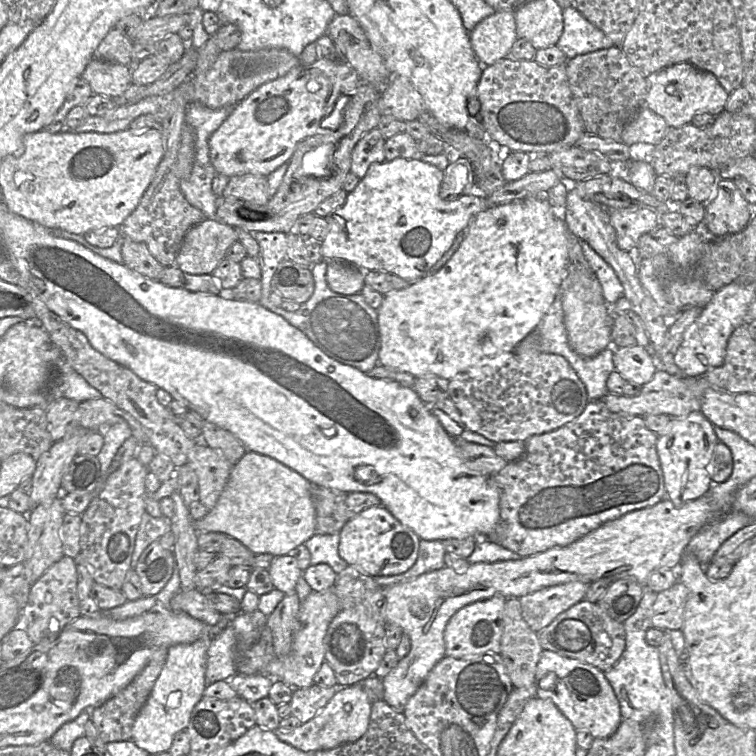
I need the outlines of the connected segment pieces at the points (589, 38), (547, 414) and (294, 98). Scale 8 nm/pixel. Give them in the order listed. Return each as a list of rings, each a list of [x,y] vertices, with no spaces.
[[[573,5],[564,8],[563,31],[556,43],[567,59],[614,45],[606,34],[588,21]]]
[[[530,330],[519,341],[516,348],[513,349],[509,354],[504,354],[502,357],[494,357],[484,360],[478,363],[476,366],[469,367],[466,370],[459,372],[449,380],[449,397],[452,399],[455,406],[457,407],[461,420],[465,424],[466,428],[484,436],[489,440],[492,440],[495,443],[517,440],[526,441],[533,435],[543,434],[556,430],[578,417],[584,411],[589,401],[584,383],[581,381],[570,363],[563,356],[554,353],[543,353],[536,349],[525,348],[521,346],[521,342],[531,331],[532,330]]]
[[[321,57],[312,64],[300,64],[293,68],[283,77],[277,78],[273,81],[267,82],[255,91],[253,91],[248,97],[239,102],[230,116],[223,122],[223,124],[212,134],[209,139],[209,149],[210,149],[210,160],[218,174],[223,174],[229,178],[234,176],[241,176],[246,174],[258,175],[267,177],[270,173],[276,170],[286,161],[290,161],[292,155],[294,154],[298,145],[308,136],[314,134],[319,128],[328,127],[326,122],[330,114],[340,110],[340,113],[346,106],[349,98],[353,96],[358,89],[358,87],[363,83],[363,81],[358,76],[356,70],[348,63],[339,60],[328,59]]]

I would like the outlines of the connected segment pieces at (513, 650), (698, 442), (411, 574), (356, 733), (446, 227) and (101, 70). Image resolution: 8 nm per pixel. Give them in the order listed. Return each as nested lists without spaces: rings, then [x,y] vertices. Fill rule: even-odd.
[[[507,598],[503,609],[500,655],[513,688],[535,685],[536,668],[543,648],[521,614],[518,598]]]
[[[701,411],[673,418],[666,430],[658,436],[657,454],[664,477],[666,498],[674,506],[681,507],[709,491],[712,486],[710,465],[717,442],[714,425]]]
[[[422,540],[419,542],[418,557],[414,565],[406,572],[393,576],[376,576],[374,580],[382,587],[387,587],[399,582],[404,582],[418,577],[424,573],[445,567],[446,554],[442,541]]]
[[[360,684],[351,685],[337,692],[328,704],[310,721],[300,724],[293,731],[274,730],[278,739],[303,752],[331,750],[358,741],[367,731],[372,703]]]
[[[396,158],[392,161],[384,161],[382,163],[371,164],[366,175],[359,181],[355,189],[348,193],[344,205],[324,218],[328,222],[329,231],[321,244],[321,253],[323,258],[325,260],[345,261],[360,269],[369,269],[371,271],[386,271],[388,273],[400,276],[401,278],[407,280],[409,283],[416,282],[418,279],[426,277],[427,275],[432,275],[431,268],[451,247],[457,234],[468,227],[472,218],[476,214],[490,207],[485,197],[476,196],[474,194],[463,194],[452,201],[443,200],[439,195],[442,180],[442,170],[419,159]]]
[[[95,58],[86,66],[81,78],[88,82],[94,94],[108,98],[121,96],[132,85],[128,65]]]

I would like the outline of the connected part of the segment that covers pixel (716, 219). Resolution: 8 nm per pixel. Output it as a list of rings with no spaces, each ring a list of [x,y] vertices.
[[[719,178],[714,195],[705,204],[704,223],[717,236],[741,232],[755,212],[731,179]]]

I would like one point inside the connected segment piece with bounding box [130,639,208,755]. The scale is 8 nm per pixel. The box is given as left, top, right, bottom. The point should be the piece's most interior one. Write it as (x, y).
(180, 686)

